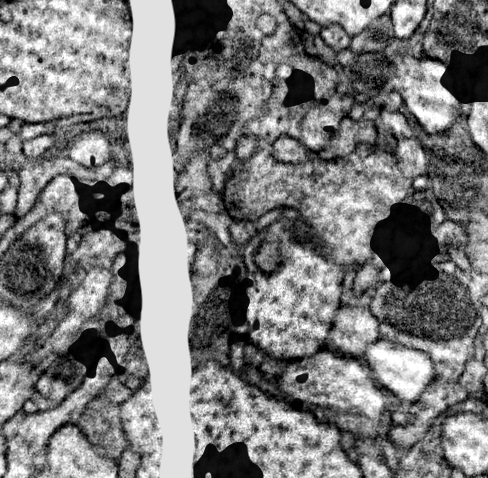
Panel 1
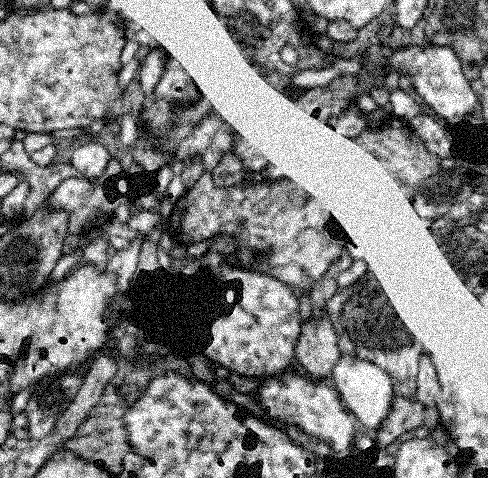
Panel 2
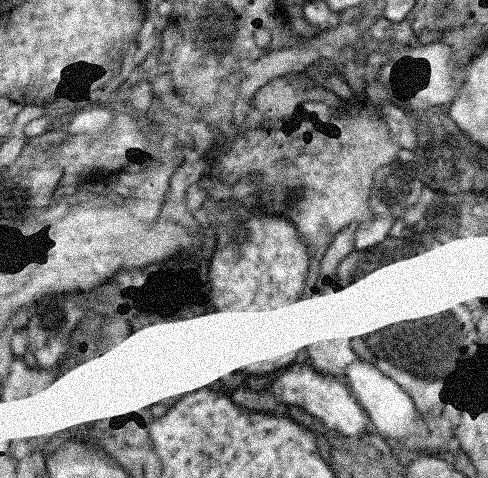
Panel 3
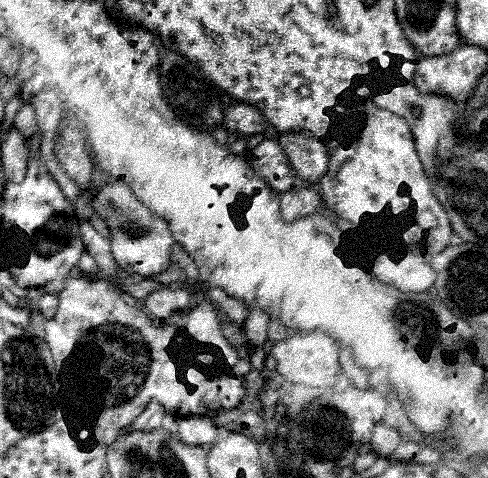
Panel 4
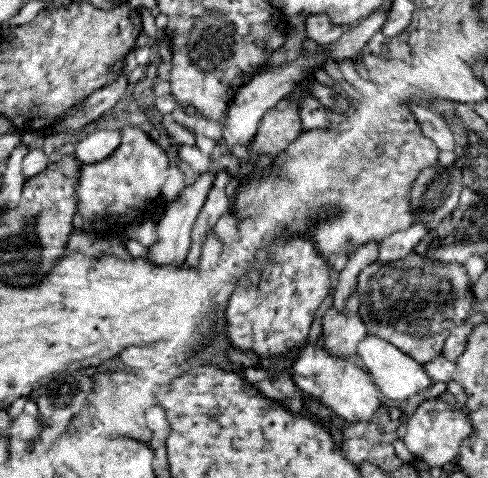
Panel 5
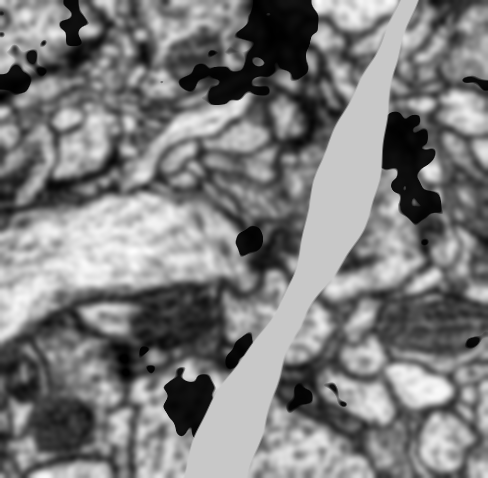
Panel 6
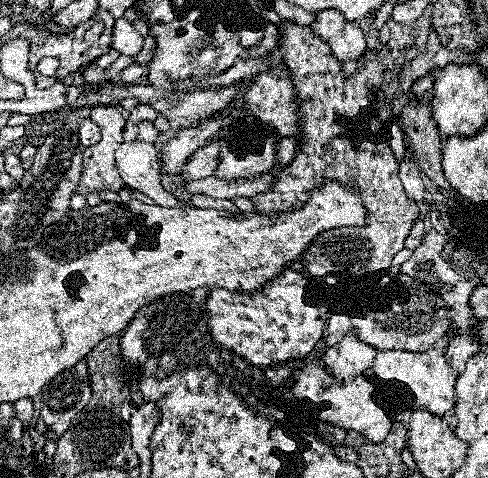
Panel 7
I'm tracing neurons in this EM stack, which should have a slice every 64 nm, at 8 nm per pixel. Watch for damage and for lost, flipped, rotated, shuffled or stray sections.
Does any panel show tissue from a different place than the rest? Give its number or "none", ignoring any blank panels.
4

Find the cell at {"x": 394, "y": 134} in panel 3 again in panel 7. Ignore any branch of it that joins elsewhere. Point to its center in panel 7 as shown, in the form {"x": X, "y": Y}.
{"x": 415, "y": 187}

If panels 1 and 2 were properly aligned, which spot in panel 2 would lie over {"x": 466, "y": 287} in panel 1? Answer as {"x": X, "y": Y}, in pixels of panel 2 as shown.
{"x": 482, "y": 244}

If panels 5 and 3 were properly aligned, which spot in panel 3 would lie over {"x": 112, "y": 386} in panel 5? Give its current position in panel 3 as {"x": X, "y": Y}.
{"x": 99, "y": 321}

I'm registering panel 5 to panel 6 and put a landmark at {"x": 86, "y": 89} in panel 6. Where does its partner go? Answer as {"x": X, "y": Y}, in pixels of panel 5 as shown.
{"x": 121, "y": 102}

